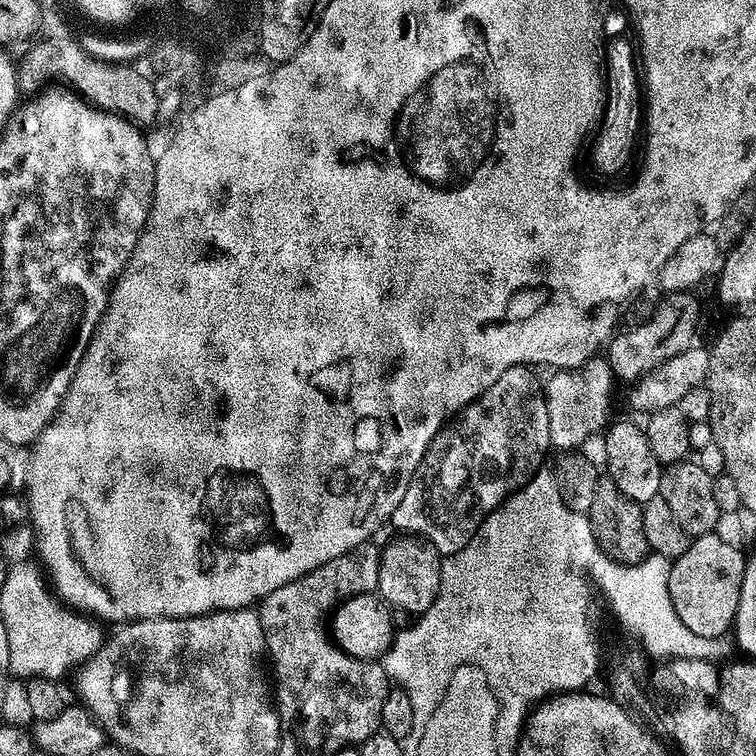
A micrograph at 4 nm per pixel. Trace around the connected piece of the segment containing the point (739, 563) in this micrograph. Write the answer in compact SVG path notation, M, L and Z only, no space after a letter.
M709 534L695 537L688 549L672 561L668 575L670 602L678 618L682 618L682 626L686 626L686 630L710 641L715 641L716 636L724 636L727 632L729 635L736 623L745 559L745 553L740 553L720 534Z

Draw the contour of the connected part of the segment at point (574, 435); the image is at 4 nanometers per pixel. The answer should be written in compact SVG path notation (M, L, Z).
M593 358L587 360L580 368L571 370L556 370L551 373L552 376L544 384L544 396L548 400L548 409L550 410L550 430L556 432L556 438L562 445L583 445L587 436L603 433L606 425L609 423L608 415L612 412L612 384L614 377L612 368L607 359Z

